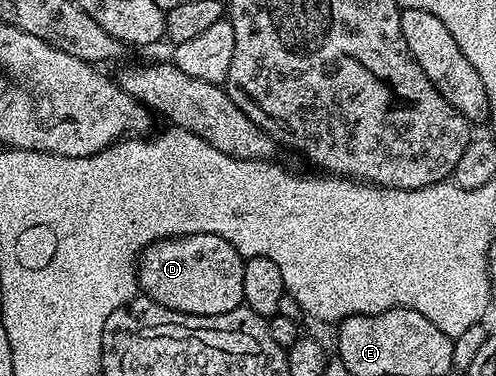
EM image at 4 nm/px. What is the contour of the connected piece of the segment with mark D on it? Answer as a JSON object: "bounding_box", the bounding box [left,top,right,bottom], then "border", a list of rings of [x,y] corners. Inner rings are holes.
{"bounding_box":[138,233,244,315],"border":[[[212,233],[160,239],[140,252],[138,289],[145,298],[185,315],[219,315],[243,306],[244,257]]]}

